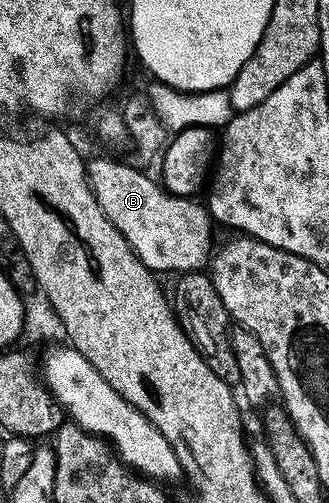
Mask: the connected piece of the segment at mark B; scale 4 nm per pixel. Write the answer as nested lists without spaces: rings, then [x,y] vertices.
[[[95,159],[87,163],[87,179],[97,197],[97,205],[101,205],[105,217],[117,225],[121,237],[129,241],[150,271],[186,273],[206,268],[213,255],[213,220],[206,206],[191,197],[171,196],[162,182],[155,180],[154,183],[147,173],[127,161]]]

